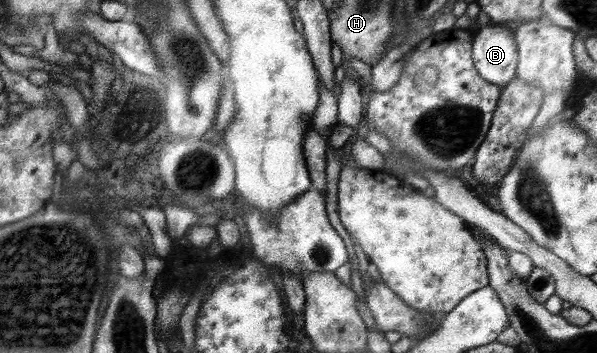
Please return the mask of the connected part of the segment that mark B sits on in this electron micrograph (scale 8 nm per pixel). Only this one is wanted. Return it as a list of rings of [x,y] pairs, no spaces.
[[[489,23],[479,26],[472,40],[472,61],[480,77],[502,89],[516,77],[518,45],[514,28]]]

